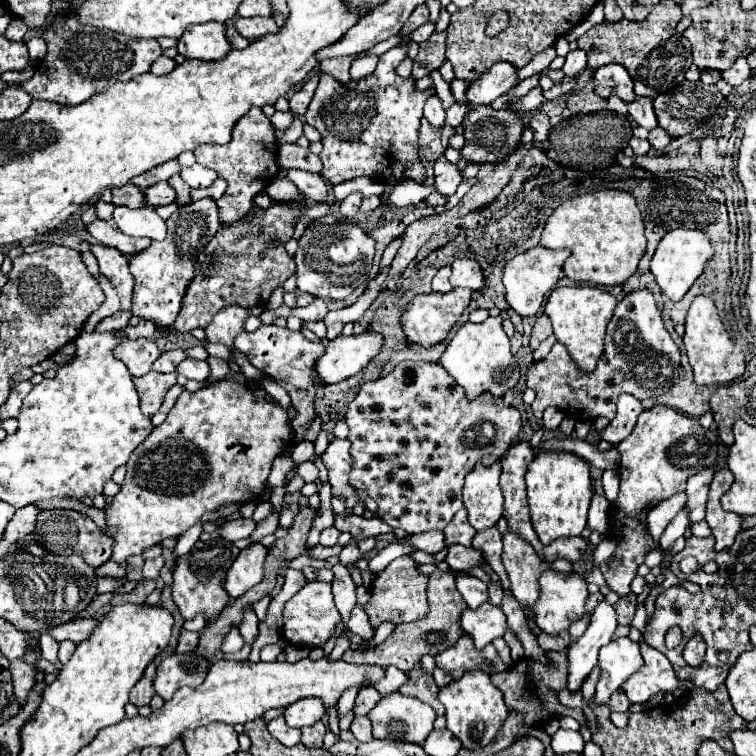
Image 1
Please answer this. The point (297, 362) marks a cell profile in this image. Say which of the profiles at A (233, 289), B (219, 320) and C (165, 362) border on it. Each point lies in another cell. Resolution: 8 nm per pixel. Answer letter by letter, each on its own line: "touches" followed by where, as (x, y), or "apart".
A: apart
B: touches (235, 337)
C: apart

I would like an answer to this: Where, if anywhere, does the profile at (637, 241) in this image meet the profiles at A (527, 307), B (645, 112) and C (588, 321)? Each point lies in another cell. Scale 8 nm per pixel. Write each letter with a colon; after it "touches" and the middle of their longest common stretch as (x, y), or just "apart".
A: touches (559, 249)
B: apart
C: touches (591, 285)

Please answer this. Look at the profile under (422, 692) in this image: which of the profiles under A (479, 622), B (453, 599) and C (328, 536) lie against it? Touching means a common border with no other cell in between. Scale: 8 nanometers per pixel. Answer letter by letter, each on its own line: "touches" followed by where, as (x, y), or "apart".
A: apart
B: touches (413, 667)
C: apart

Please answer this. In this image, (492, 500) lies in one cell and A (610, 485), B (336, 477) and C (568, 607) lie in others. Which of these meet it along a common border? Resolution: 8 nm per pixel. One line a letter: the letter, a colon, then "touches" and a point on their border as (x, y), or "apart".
A: apart
B: apart
C: apart

